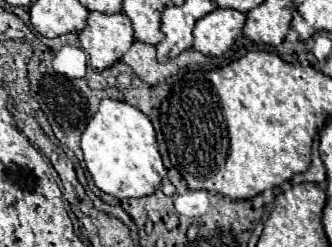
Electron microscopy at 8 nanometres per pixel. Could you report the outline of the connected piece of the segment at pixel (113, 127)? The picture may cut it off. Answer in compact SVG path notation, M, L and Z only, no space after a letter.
M107 97L101 101L97 113L91 117L81 135L81 149L95 185L115 197L151 195L167 175L149 117L139 107L119 99Z

